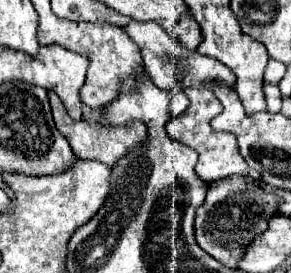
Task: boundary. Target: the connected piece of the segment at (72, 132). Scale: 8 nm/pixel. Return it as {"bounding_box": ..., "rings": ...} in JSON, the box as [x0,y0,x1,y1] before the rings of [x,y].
{"bounding_box":[49,92,147,168],"rings":[[[49,92],[49,102],[51,102],[51,112],[53,112],[53,118],[55,118],[57,130],[67,138],[69,146],[73,148],[73,154],[79,160],[97,160],[97,162],[103,162],[103,164],[113,168],[133,146],[137,146],[137,144],[147,140],[147,126],[141,124],[141,122],[133,122],[133,124],[129,124],[129,128],[121,128],[121,126],[113,126],[113,128],[91,126],[85,120],[81,120],[81,122],[71,120],[55,92]]]}

